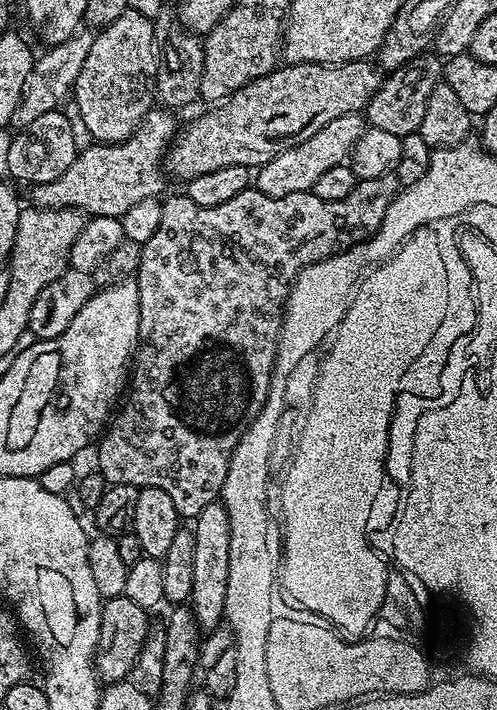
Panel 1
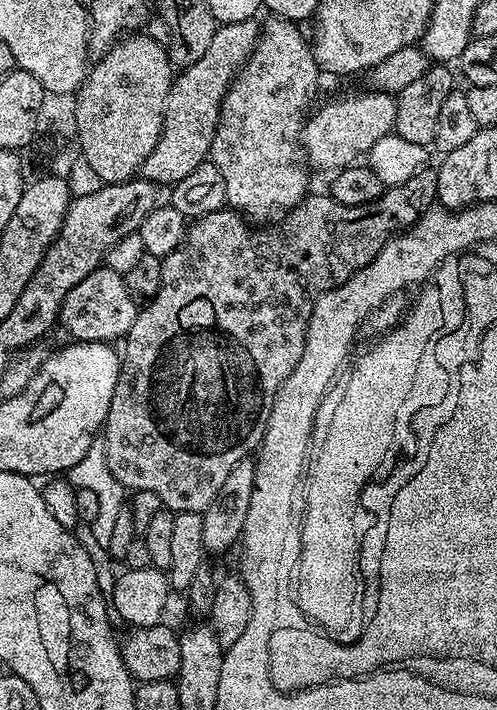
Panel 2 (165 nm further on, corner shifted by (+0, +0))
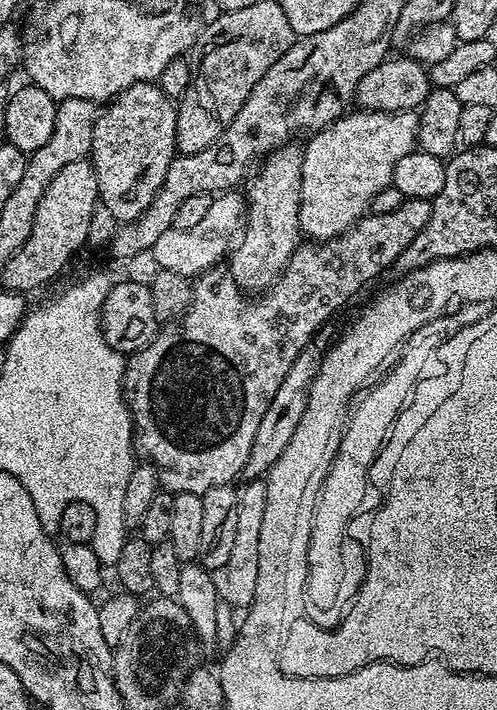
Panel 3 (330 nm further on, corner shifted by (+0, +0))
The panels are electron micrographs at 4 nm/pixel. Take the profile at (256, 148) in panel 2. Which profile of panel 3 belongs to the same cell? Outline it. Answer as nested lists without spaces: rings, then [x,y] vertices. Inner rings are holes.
[[[296,142],[283,144],[281,148],[275,148],[273,152],[263,157],[262,163],[251,173],[250,179],[247,181],[247,184],[249,184],[248,192],[246,191],[246,219],[242,235],[230,252],[230,261],[232,260],[230,275],[234,278],[236,285],[245,293],[260,294],[271,288],[280,276],[280,273],[288,267],[290,258],[302,243],[300,230],[300,187],[302,186],[303,157],[304,149],[299,143],[297,145]]]

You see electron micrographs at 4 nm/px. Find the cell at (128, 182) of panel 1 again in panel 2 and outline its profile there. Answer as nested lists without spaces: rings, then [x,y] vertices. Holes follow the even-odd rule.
[[[255,19],[220,24],[206,54],[198,58],[190,67],[183,69],[175,77],[168,95],[168,108],[164,111],[164,129],[158,138],[158,146],[142,162],[139,175],[157,186],[171,186],[182,182],[190,170],[209,159],[212,143],[216,137],[216,127],[220,117],[220,107],[245,60],[254,50],[256,39],[260,37],[261,25]]]

